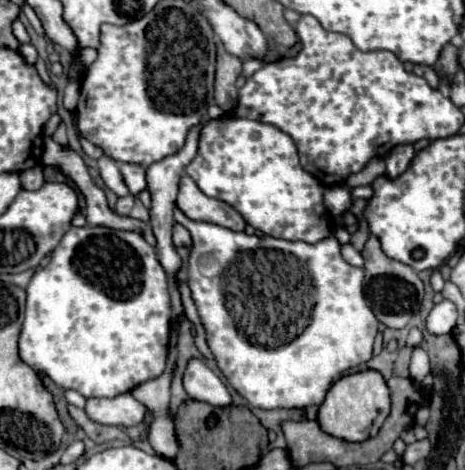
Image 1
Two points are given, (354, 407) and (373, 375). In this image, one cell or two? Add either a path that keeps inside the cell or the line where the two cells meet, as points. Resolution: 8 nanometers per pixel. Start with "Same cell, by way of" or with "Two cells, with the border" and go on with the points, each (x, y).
Same cell, by way of (360, 389)

